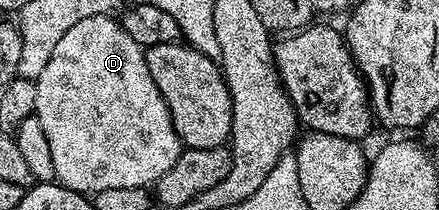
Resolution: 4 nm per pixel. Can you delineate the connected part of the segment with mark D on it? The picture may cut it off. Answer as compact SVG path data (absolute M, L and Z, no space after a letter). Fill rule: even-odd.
M114 17L84 18L71 27L71 30L56 43L50 61L47 62L47 66L44 67L36 82L35 115L39 118L43 131L47 134L47 146L51 150L51 162L53 163L53 175L56 183L63 185L63 187L86 194L124 187L148 189L150 186L156 185L158 178L167 174L167 170L171 170L171 166L175 166L175 162L181 156L183 145L173 125L167 102L163 98L163 94L159 94L159 86L155 86L155 78L151 78L146 49L137 44L135 38L131 38L131 34L127 34L127 30L123 30L123 26Z

